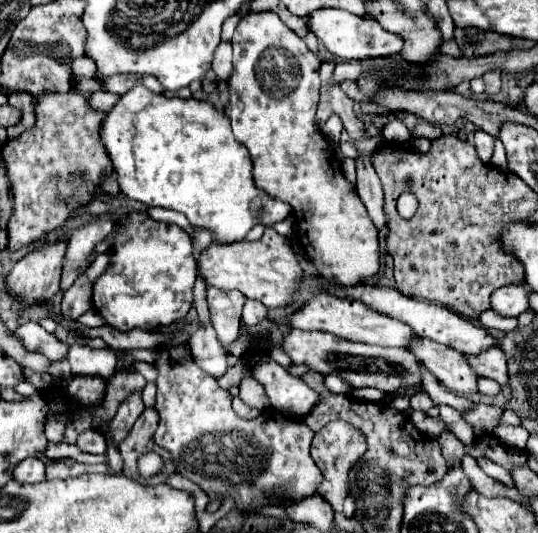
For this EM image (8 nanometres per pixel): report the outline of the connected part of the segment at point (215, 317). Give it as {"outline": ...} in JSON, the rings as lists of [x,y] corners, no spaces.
{"outline":[[[206,289],[210,321],[218,333],[218,341],[222,343],[222,347],[228,347],[238,337],[244,301],[246,297],[240,291],[224,293],[222,289]]]}

